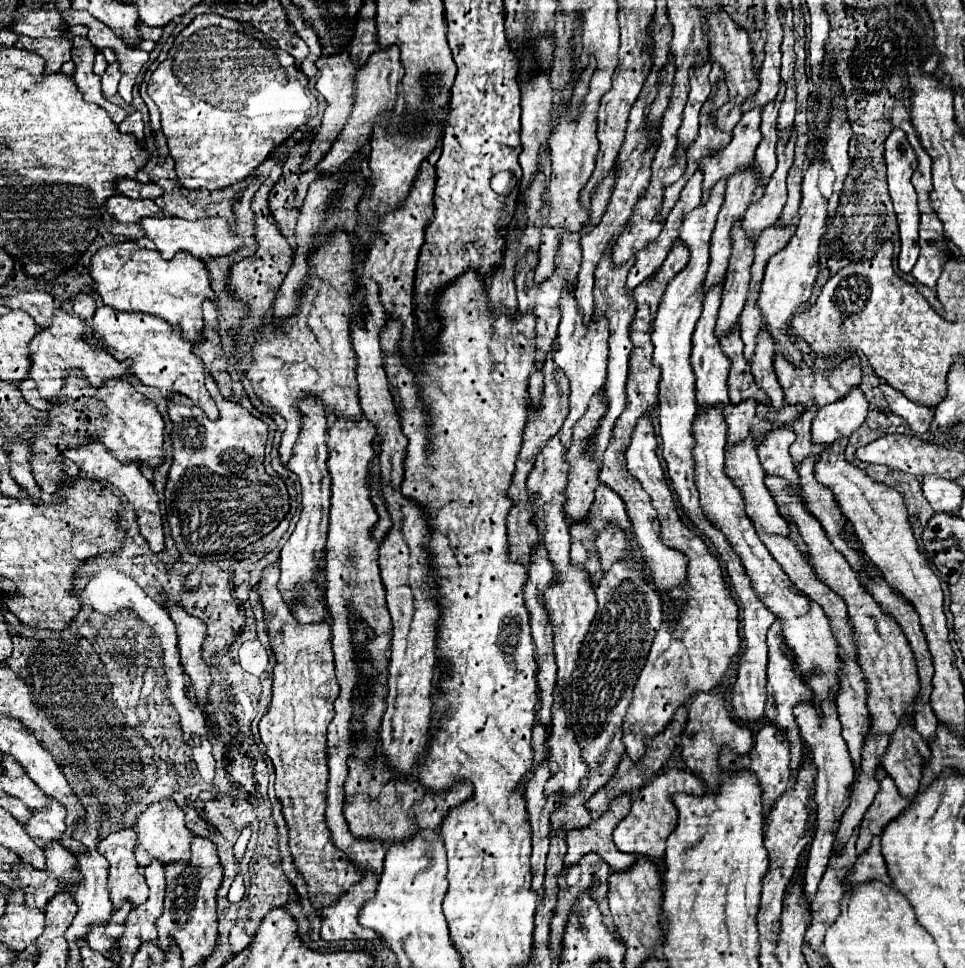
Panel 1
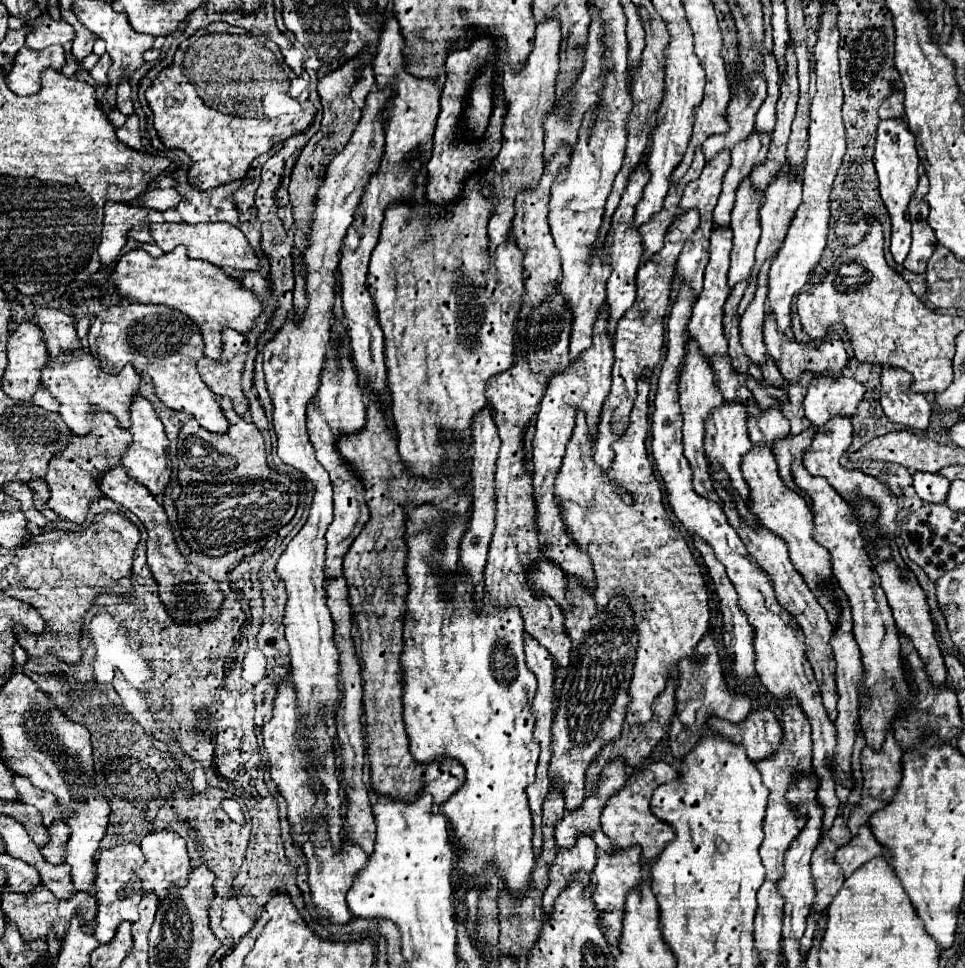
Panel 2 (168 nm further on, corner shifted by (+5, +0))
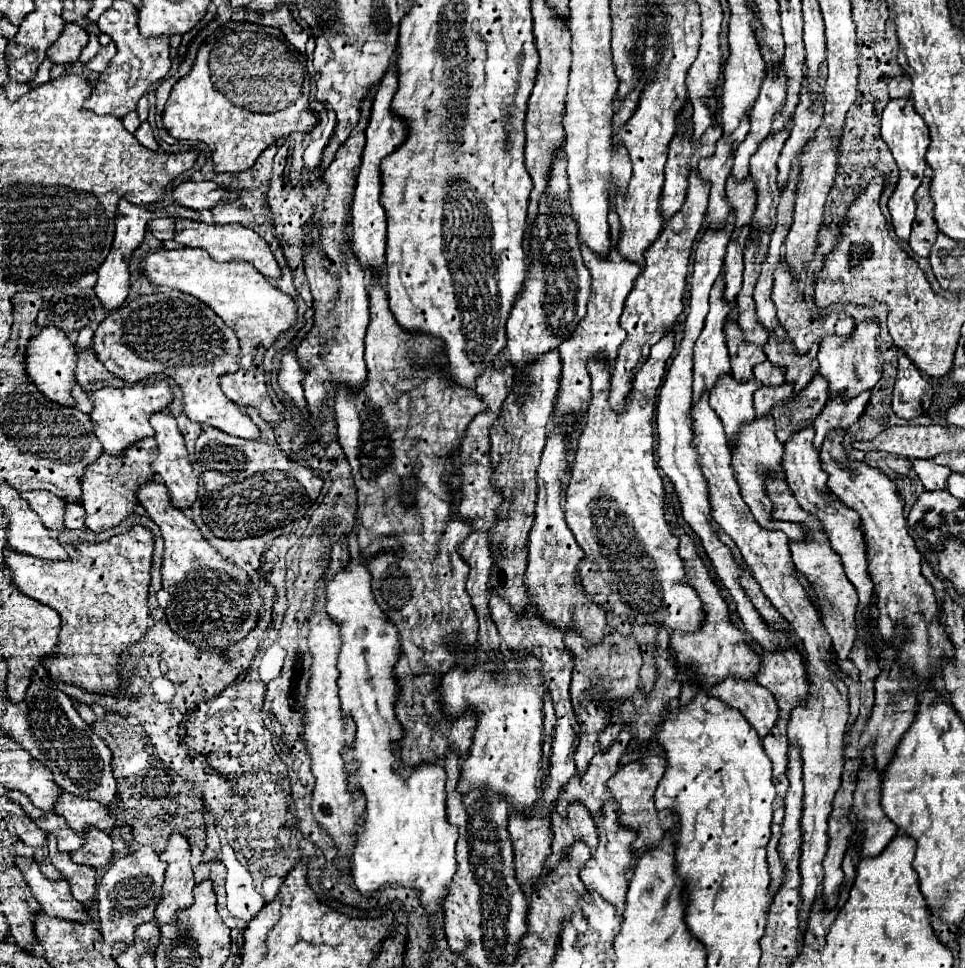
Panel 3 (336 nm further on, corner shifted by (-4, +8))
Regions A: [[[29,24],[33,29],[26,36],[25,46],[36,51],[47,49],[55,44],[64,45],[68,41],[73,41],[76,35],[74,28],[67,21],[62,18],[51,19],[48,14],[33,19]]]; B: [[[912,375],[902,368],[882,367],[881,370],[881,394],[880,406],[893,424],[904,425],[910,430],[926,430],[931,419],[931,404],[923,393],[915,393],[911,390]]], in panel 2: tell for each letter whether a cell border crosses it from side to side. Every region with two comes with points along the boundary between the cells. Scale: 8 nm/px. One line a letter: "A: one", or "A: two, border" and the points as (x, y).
A: one
B: one

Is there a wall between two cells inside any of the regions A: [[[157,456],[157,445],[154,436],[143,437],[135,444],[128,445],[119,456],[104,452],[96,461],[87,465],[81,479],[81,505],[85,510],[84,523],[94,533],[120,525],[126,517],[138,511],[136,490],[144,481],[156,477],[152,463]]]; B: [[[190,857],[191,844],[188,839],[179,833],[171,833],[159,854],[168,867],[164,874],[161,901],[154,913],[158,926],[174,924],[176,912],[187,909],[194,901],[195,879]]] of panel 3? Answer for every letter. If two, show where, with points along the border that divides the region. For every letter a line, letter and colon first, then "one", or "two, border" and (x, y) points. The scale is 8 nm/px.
A: one
B: one

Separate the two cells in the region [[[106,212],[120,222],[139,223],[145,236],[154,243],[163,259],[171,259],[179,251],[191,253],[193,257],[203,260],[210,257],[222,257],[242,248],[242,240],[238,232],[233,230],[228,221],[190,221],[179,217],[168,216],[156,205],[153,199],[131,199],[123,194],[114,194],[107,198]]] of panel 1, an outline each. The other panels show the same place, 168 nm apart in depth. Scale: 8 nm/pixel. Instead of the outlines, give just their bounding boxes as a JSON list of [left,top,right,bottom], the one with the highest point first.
[[106,194,165,223],[138,215,242,260]]

